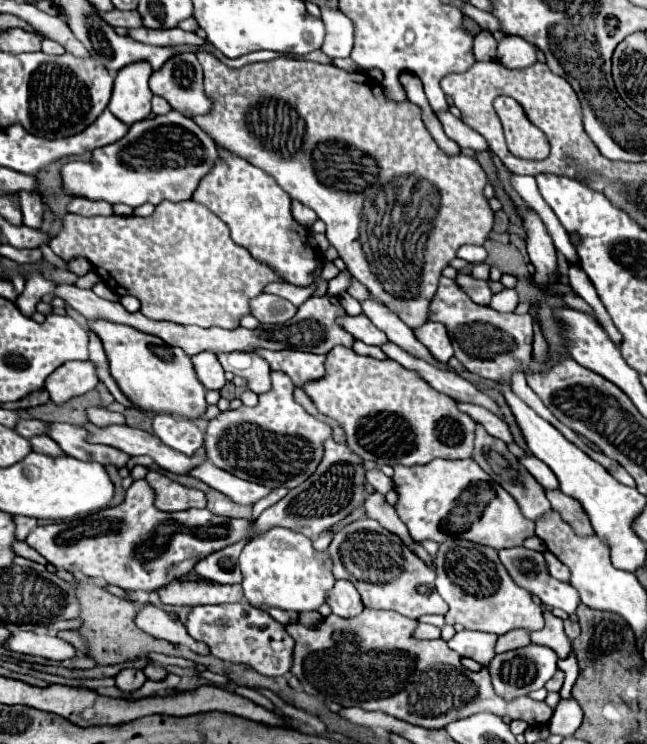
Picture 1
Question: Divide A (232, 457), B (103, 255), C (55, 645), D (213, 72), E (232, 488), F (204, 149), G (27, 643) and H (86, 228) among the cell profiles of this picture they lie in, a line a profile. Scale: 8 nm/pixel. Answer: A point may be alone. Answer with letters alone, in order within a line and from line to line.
A
B H
C G
D
E
F

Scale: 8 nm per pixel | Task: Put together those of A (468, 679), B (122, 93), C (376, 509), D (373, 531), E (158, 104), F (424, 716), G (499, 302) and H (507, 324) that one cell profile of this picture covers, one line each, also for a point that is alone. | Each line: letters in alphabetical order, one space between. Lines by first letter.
A F
B
C
D
E
G
H

